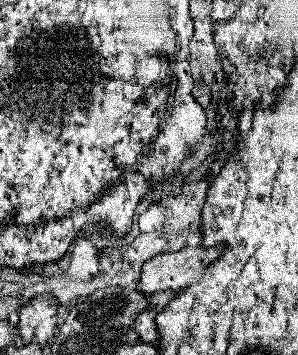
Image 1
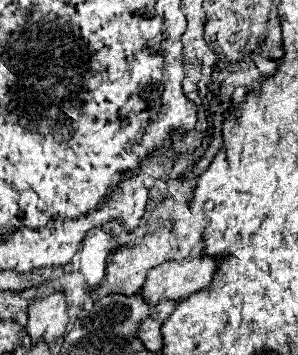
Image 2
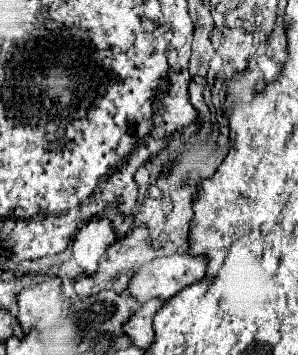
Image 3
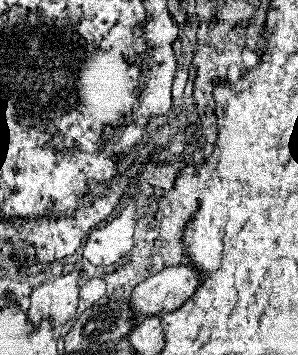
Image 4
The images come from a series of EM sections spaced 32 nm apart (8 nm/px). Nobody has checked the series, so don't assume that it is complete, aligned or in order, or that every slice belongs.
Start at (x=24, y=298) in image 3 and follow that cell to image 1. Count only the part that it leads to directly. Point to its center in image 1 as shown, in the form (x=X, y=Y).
(x=38, y=319)

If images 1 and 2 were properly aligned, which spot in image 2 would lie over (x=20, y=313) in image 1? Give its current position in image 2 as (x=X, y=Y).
(x=28, y=319)

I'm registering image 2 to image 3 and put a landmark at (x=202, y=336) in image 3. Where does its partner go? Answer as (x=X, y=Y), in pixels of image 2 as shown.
(x=210, y=342)

